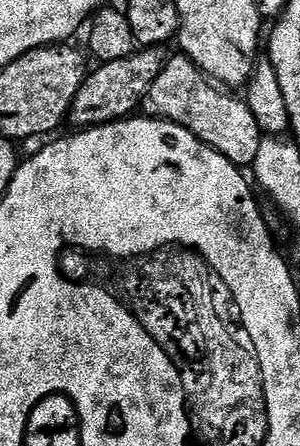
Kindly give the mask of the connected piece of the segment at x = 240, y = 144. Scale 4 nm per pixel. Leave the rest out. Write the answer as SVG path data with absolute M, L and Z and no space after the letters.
M174 54L174 58L172 55L166 61L163 72L159 72L155 84L151 84L141 100L140 109L144 117L179 124L203 144L227 156L231 164L242 168L252 167L255 156L259 156L259 144L263 141L263 135L259 124L255 124L255 116L251 116L251 108L245 103L244 97L237 95L236 98L233 95L236 93L222 88L185 54Z

